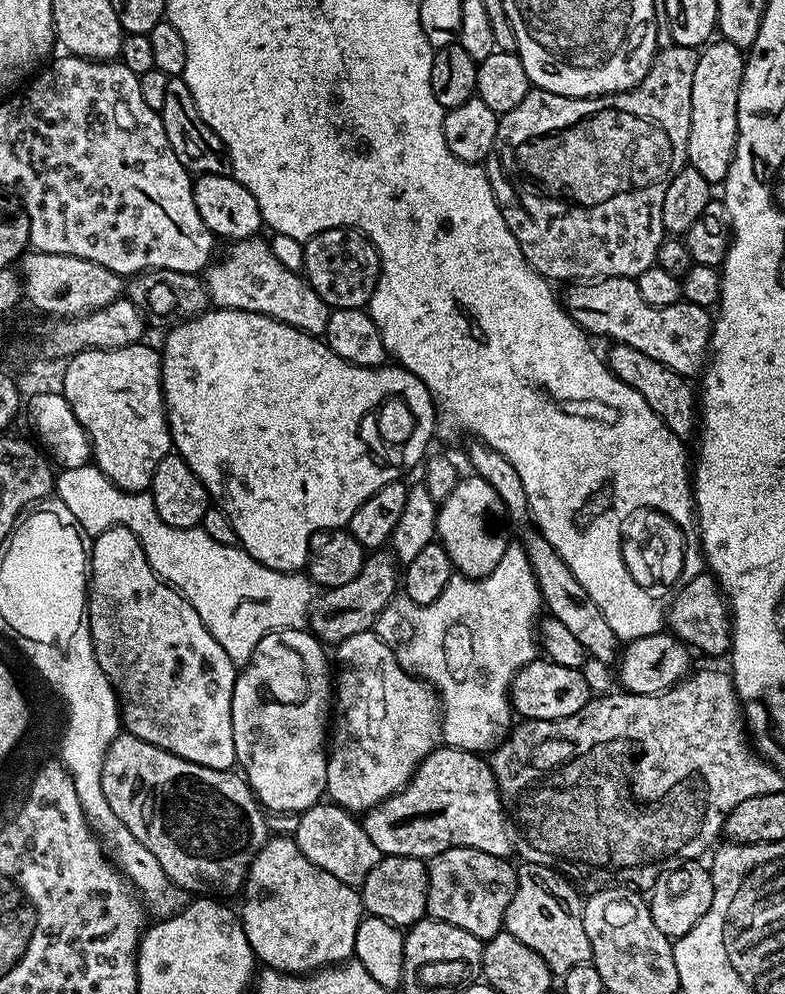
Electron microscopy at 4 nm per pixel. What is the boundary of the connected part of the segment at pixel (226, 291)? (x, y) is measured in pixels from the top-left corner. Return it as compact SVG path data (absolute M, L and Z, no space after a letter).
M254 235L248 240L231 241L224 257L213 259L208 265L202 279L208 287L209 301L218 308L262 314L317 338L323 337L330 311L328 304L314 294L299 271L291 272L276 257L275 250L260 239Z

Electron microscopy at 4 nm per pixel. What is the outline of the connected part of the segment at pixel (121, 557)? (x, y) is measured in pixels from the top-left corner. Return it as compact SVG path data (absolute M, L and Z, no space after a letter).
M114 524L93 540L96 541L90 544L90 591L86 605L92 649L115 695L133 704L148 719L141 722L139 736L178 758L198 762L198 766L229 771L236 764L232 695L237 665L232 663L230 654L218 646L214 634L206 630L202 618L198 618L198 610L190 606L181 592L160 579L130 529Z

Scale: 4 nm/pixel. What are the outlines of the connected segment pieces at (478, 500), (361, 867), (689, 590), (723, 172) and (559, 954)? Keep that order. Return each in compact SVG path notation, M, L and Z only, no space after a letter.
M475 474L465 475L458 486L446 498L436 513L436 535L439 543L450 554L452 567L461 576L481 577L490 574L510 546L510 540L504 537L506 513L504 503L494 494L490 482L482 482Z
M321 802L313 808L307 808L299 813L294 831L294 839L298 850L314 862L326 874L334 874L342 882L359 886L364 883L366 874L374 870L374 866L382 859L382 853L378 846L374 846L372 839L366 834L363 823L347 808L341 808L338 804Z
M701 574L690 582L679 585L672 597L672 605L668 608L666 628L696 654L701 652L704 656L720 656L731 649L732 618L728 601L720 591L720 584L715 576Z
M723 38L711 41L700 52L698 70L694 70L694 90L690 94L690 138L687 163L713 186L723 185L728 176L730 162L736 157L736 131L738 130L738 90L744 73L745 53L734 42Z
M524 862L521 865L515 869L516 885L510 906L506 906L503 931L514 934L518 942L530 946L530 950L550 966L553 977L562 978L573 966L587 964L592 959L590 938L586 938L582 896L572 889L575 887L567 879L541 864Z

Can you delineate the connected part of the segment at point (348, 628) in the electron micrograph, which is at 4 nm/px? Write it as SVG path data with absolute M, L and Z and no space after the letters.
M388 550L373 551L365 559L364 568L358 578L346 582L346 586L330 588L317 595L308 614L307 627L312 635L325 645L338 645L346 638L354 638L354 634L373 631L376 619L397 595L398 561L395 555Z

